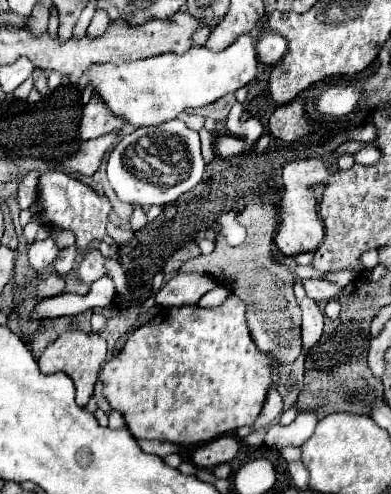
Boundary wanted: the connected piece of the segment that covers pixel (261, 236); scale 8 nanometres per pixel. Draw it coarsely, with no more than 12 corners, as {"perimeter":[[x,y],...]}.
{"perimeter":[[277,191],[237,217],[247,239],[181,265],[233,283],[275,365],[301,355],[293,269],[271,257]]}

